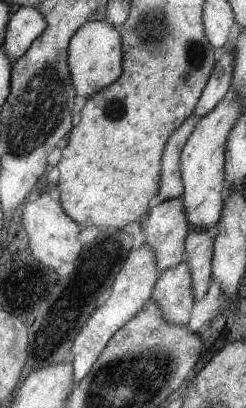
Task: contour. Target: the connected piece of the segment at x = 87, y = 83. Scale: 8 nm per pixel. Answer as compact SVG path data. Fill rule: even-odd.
M106 19L89 21L70 39L69 68L70 78L74 82L74 90L79 97L88 99L115 83L121 75L122 61L125 53L122 51L122 36L118 27Z

